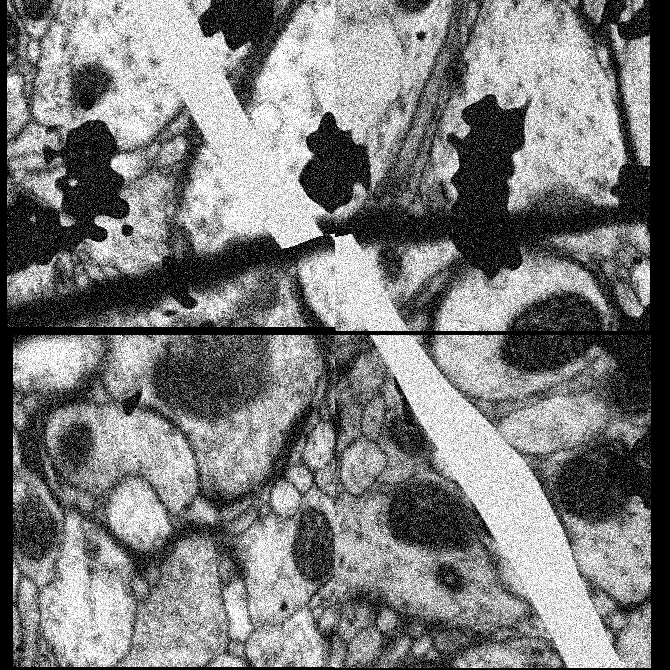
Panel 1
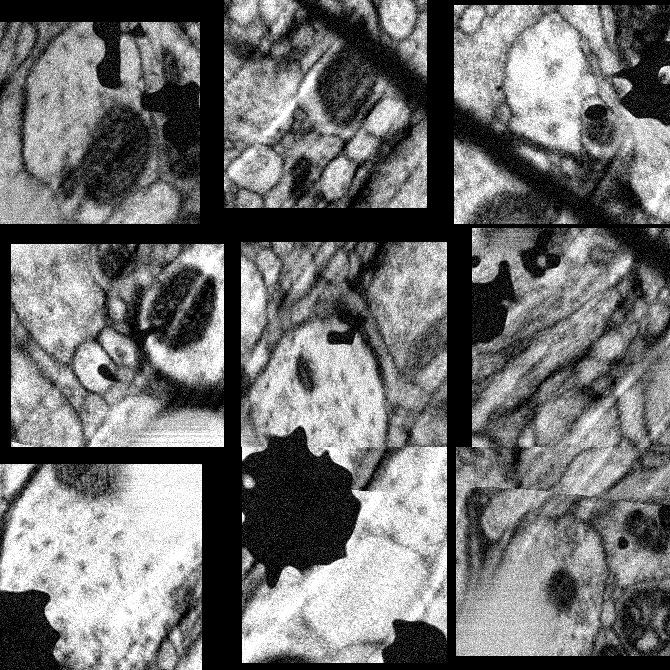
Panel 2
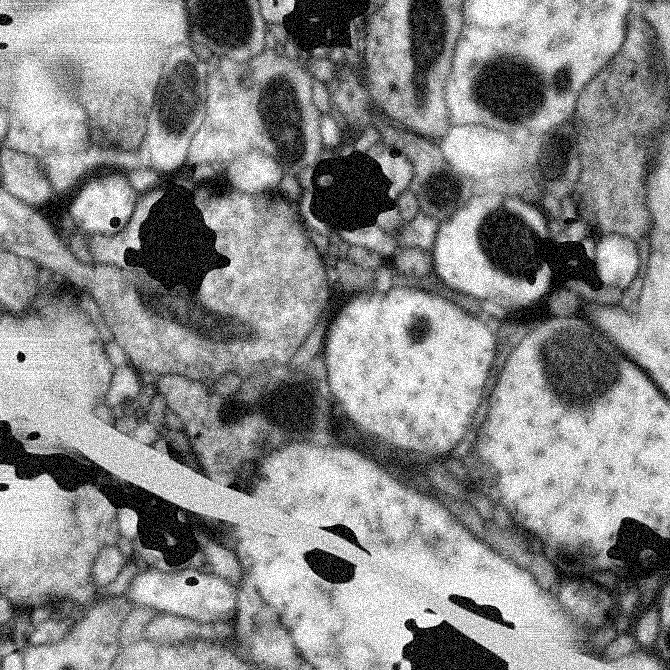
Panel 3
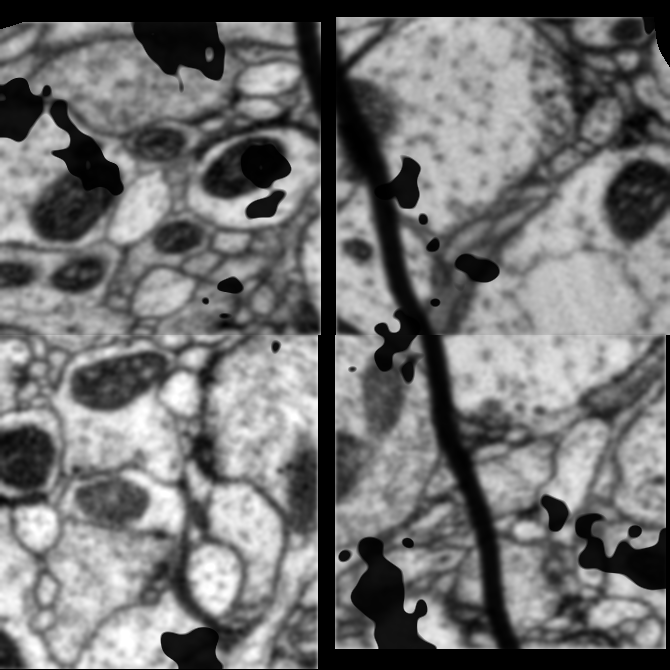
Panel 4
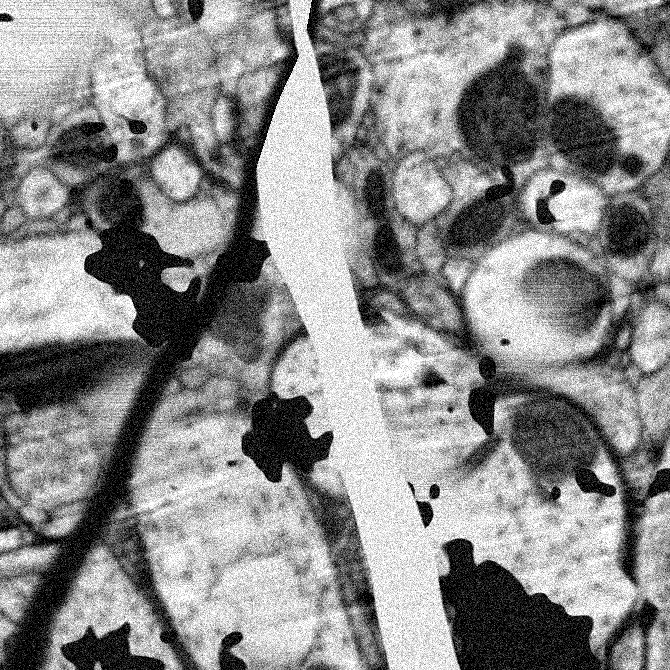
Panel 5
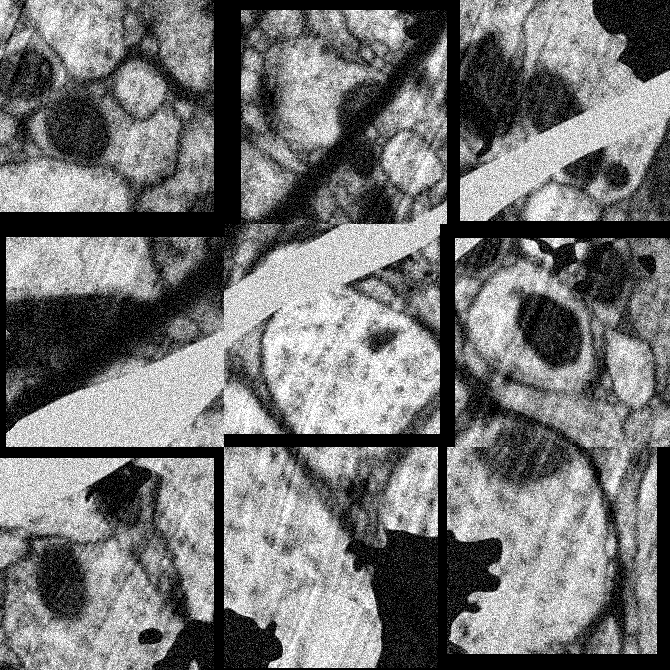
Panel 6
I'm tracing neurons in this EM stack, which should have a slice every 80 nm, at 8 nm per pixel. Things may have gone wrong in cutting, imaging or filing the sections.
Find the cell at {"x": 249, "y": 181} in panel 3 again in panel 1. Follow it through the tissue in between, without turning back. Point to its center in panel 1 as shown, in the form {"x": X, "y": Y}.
{"x": 283, "y": 497}

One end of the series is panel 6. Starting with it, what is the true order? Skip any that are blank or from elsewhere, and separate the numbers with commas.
6, 5, 1, 2, 4, 3

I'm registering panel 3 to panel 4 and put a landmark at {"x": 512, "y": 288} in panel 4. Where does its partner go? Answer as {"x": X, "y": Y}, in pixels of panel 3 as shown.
{"x": 411, "y": 528}

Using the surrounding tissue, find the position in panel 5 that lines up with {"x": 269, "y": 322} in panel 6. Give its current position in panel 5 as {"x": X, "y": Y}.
{"x": 279, "y": 361}

